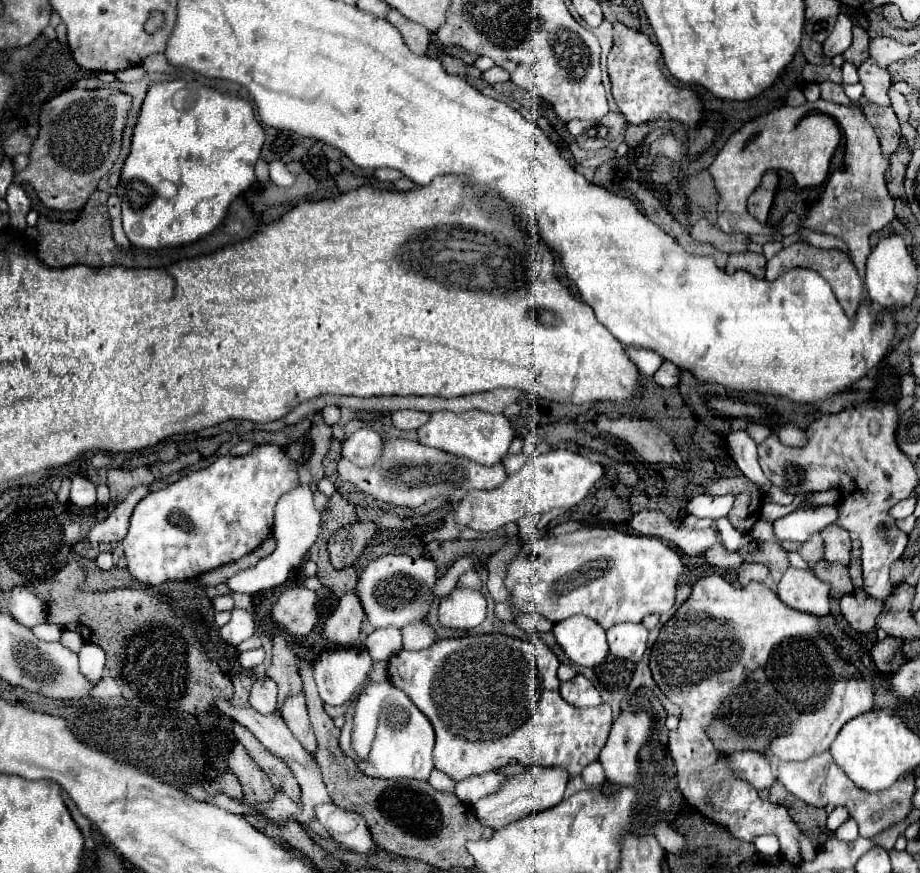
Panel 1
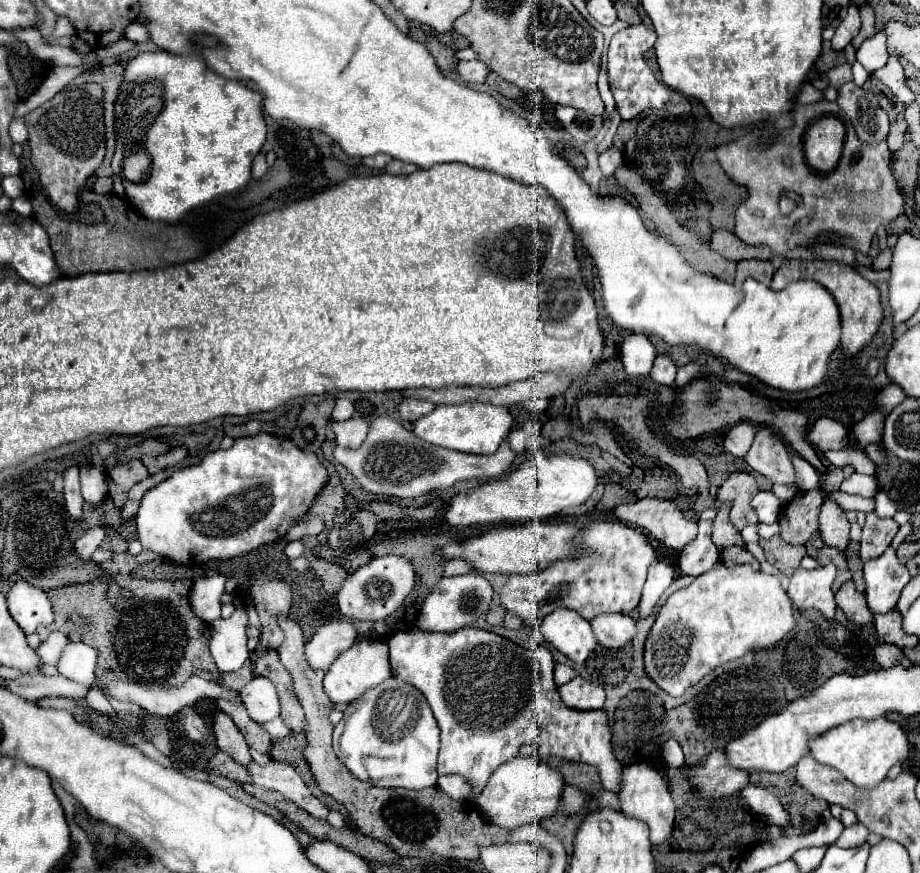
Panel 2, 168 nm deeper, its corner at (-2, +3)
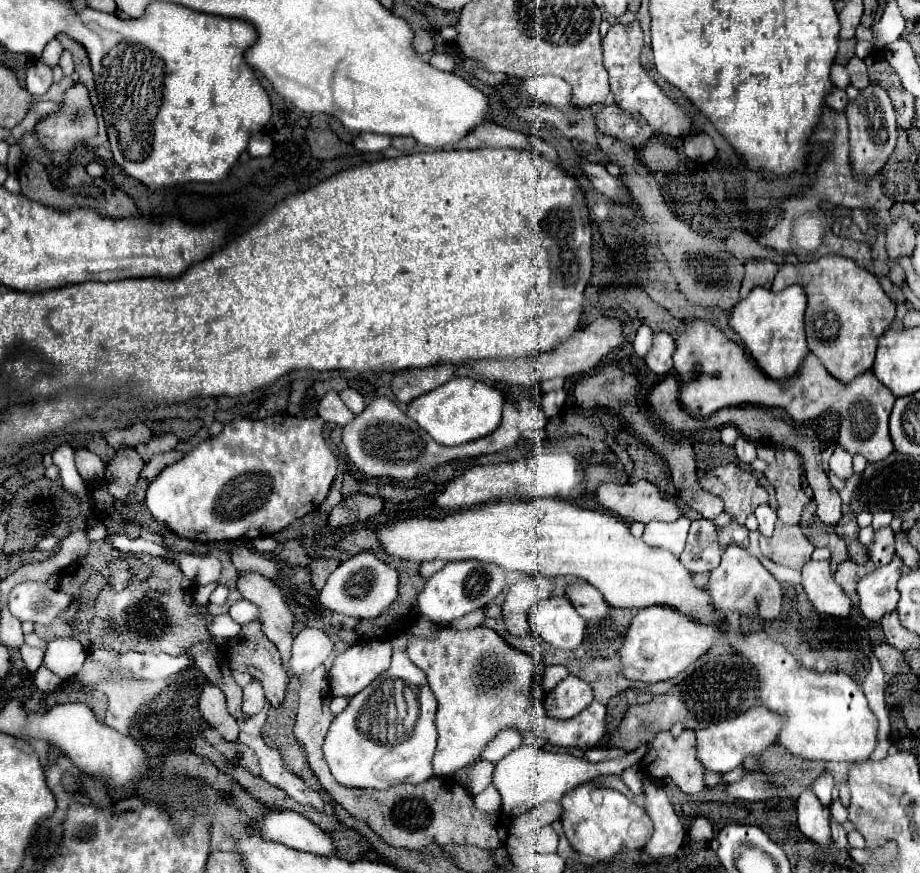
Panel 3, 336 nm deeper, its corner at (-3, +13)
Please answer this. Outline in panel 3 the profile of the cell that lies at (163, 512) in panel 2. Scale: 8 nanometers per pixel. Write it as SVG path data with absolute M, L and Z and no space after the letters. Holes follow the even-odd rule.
M274 415L274 417L266 417L262 421L248 421L248 419L236 419L228 425L224 425L224 431L218 437L206 439L200 445L196 445L190 453L186 453L180 461L176 461L174 465L168 465L146 489L146 507L152 513L152 517L158 523L164 523L170 531L174 531L178 537L190 539L190 541L234 541L234 539L254 539L254 537L268 537L272 533L278 533L282 529L286 529L290 523L294 523L296 519L304 517L306 513L314 511L324 497L328 495L328 489L336 477L336 457L332 455L332 451L328 449L324 437L322 437L322 419L320 417L312 417L312 419L300 419L300 417L290 417L290 415Z

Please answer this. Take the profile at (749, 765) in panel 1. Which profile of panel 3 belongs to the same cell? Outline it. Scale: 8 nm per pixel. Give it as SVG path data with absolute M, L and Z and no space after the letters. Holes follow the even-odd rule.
M686 729L686 731L682 731L680 737L672 737L668 731L664 731L664 733L658 733L656 737L652 737L650 745L652 745L652 751L642 759L644 771L652 773L658 779L670 777L680 787L680 791L684 791L688 795L696 795L706 789L706 783L704 783L706 769L696 757L696 735L692 731Z

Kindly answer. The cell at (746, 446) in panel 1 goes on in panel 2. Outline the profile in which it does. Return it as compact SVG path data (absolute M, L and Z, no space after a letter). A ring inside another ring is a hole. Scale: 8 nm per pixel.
M761 491L755 499L753 499L753 509L759 517L759 523L775 523L779 517L779 509L781 509L781 499L775 497L771 491Z

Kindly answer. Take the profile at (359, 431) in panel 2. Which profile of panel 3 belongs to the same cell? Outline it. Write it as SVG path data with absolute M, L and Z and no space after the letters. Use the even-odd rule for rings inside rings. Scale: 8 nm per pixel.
M328 391L322 397L322 401L318 405L318 415L326 423L334 423L334 425L340 425L340 427L346 427L354 419L354 413L348 411L348 407L344 407L344 403L340 401L336 391Z

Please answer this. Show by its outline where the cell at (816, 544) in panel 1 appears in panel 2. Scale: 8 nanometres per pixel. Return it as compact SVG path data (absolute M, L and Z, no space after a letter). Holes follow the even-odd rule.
M799 489L789 501L783 503L779 513L781 537L791 545L807 543L813 533L819 531L819 509L823 503L823 495L817 489Z

